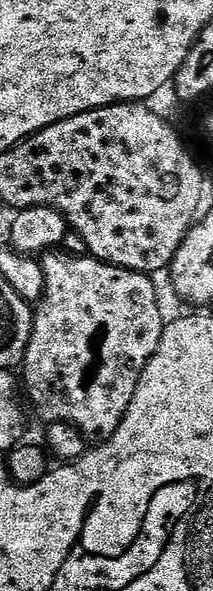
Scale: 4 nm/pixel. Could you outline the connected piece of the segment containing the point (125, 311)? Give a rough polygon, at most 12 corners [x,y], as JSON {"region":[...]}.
{"region":[[46,252],[24,393],[108,442],[167,325],[154,279]]}

